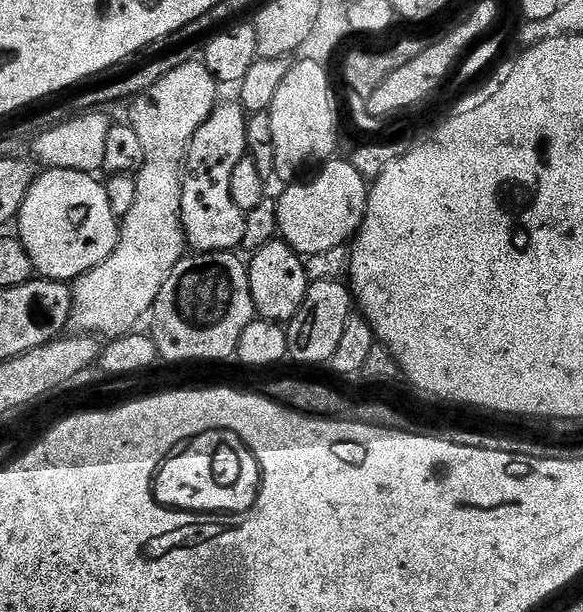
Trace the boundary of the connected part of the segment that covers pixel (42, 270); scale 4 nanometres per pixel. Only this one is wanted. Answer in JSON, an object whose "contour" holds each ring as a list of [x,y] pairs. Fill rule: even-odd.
{"contour":[[[46,168],[28,188],[16,219],[16,237],[28,252],[37,277],[70,284],[112,256],[118,243],[120,219],[112,212],[112,204],[108,204],[105,185],[98,180],[84,172]]]}

